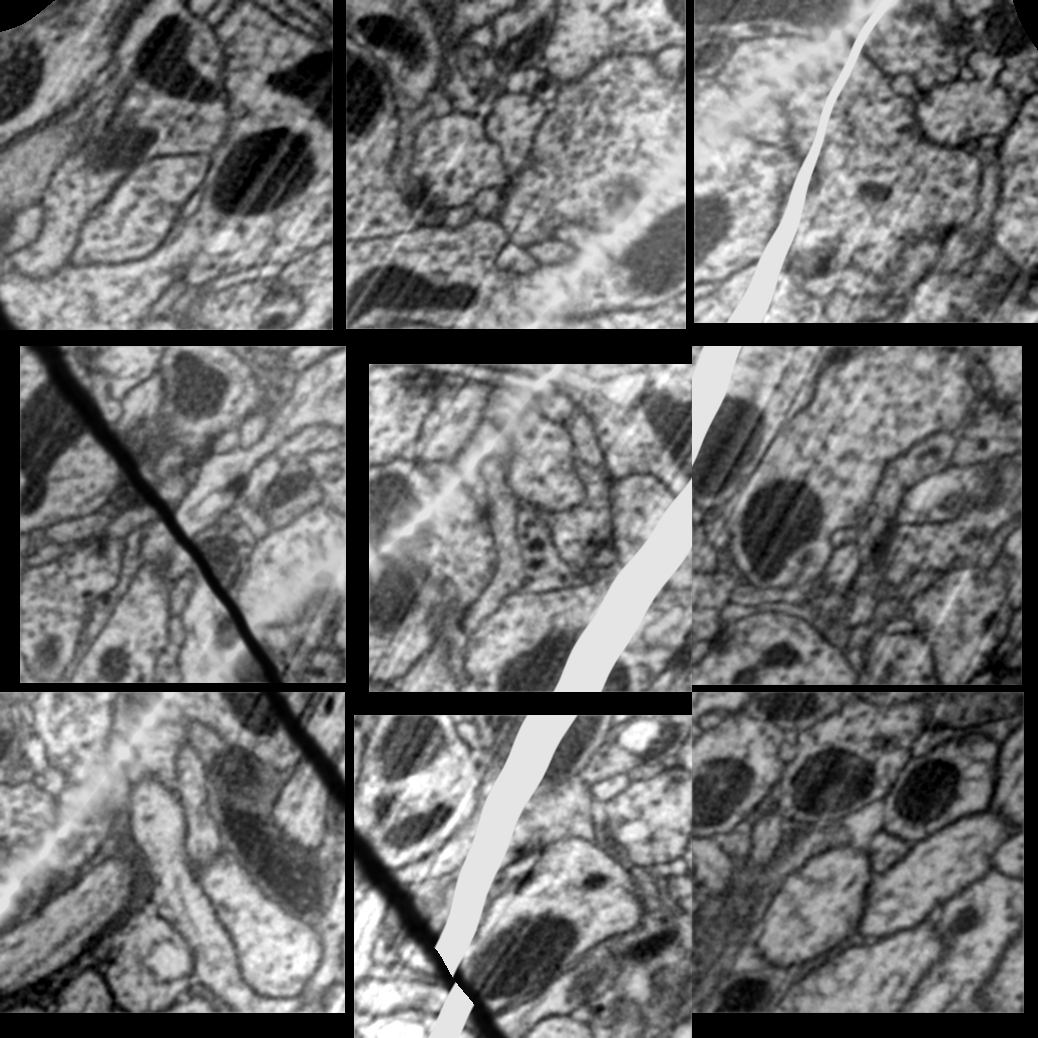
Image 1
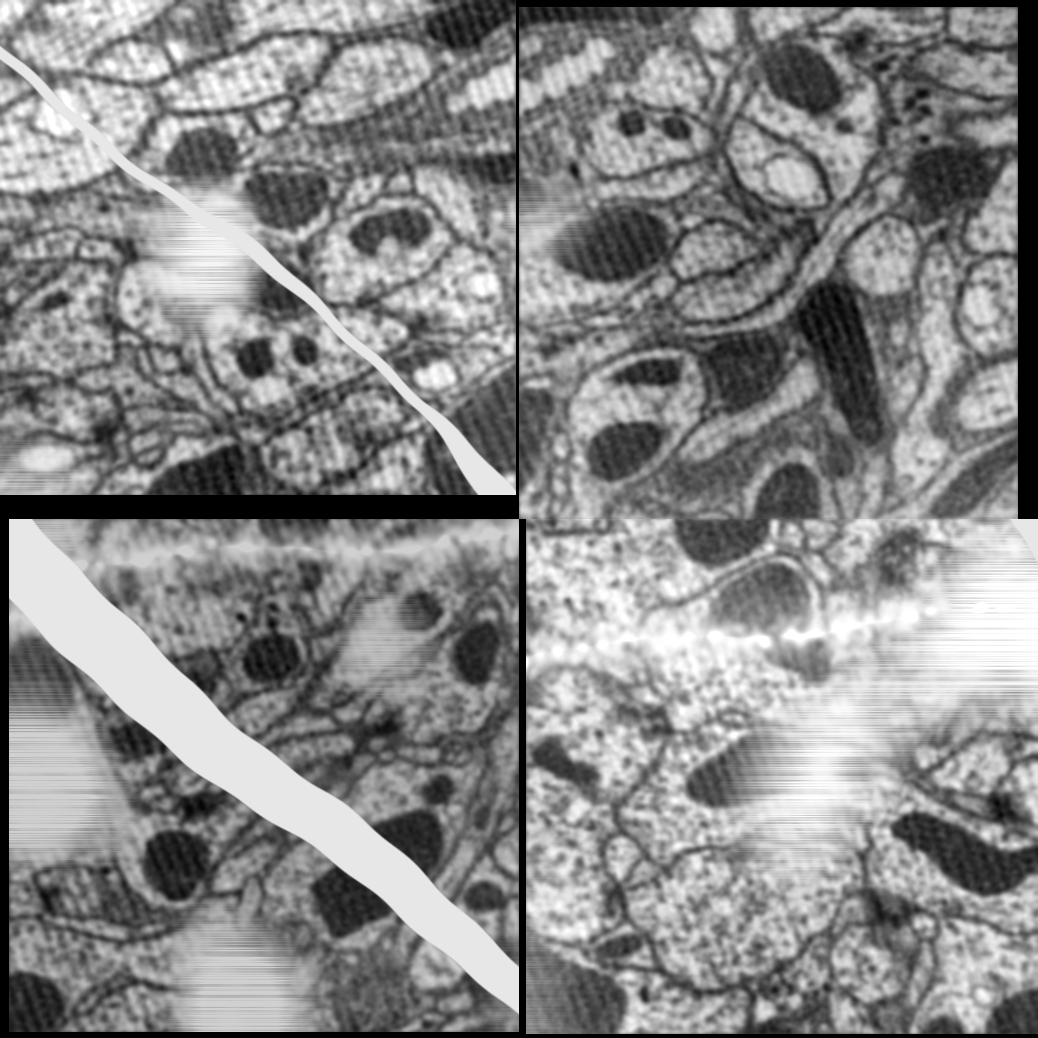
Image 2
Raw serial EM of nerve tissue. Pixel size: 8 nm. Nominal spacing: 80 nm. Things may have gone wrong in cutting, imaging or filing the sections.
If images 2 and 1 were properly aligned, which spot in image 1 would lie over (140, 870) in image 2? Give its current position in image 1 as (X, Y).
(227, 368)

